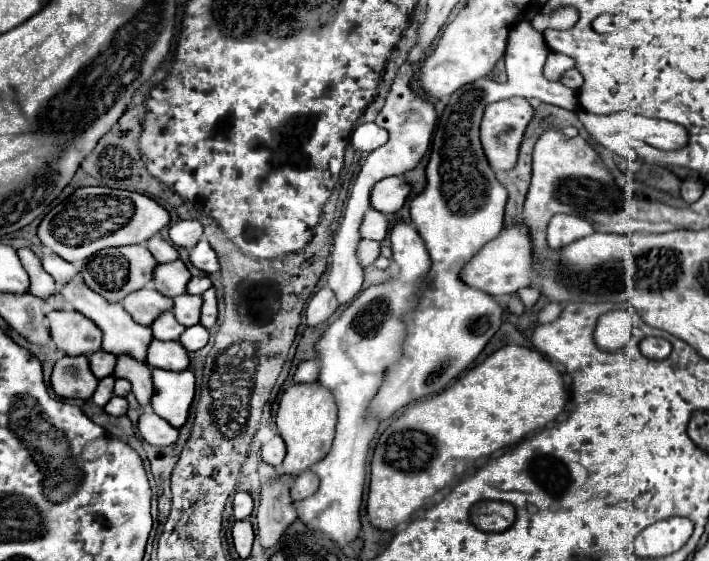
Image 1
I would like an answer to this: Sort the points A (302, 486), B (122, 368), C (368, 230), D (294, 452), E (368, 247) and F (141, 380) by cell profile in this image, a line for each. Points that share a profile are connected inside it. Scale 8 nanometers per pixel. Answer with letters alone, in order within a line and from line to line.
A
B F
C
D
E

